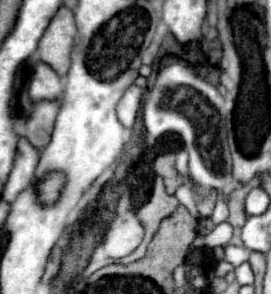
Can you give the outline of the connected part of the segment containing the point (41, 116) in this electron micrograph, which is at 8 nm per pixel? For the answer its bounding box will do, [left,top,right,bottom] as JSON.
[24,101,58,149]

